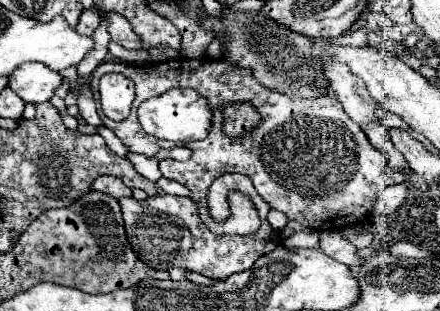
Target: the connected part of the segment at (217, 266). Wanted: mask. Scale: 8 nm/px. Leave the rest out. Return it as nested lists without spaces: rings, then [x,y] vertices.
[[[229,173],[219,176],[207,194],[207,204],[211,218],[217,222],[223,222],[229,217],[229,204],[227,204],[227,194],[231,190],[241,190],[247,196],[251,196],[252,202],[257,208],[261,219],[261,228],[253,236],[217,236],[205,228],[197,214],[197,206],[191,198],[181,198],[181,196],[155,196],[147,198],[143,202],[135,198],[121,198],[121,212],[125,220],[125,230],[127,230],[127,240],[137,254],[141,262],[155,270],[169,270],[169,268],[185,268],[199,272],[211,280],[225,280],[235,272],[247,270],[253,266],[257,258],[263,254],[275,250],[281,244],[281,234],[273,230],[271,224],[267,222],[267,215],[270,206],[262,199],[253,188],[251,180],[239,173]]]

